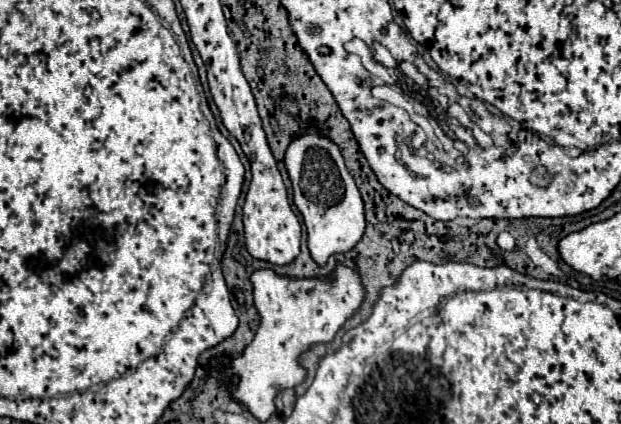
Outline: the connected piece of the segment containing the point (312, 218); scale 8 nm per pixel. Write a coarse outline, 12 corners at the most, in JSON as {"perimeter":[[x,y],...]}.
{"perimeter":[[313,126],[285,154],[319,266],[349,252],[365,212],[339,148]]}

